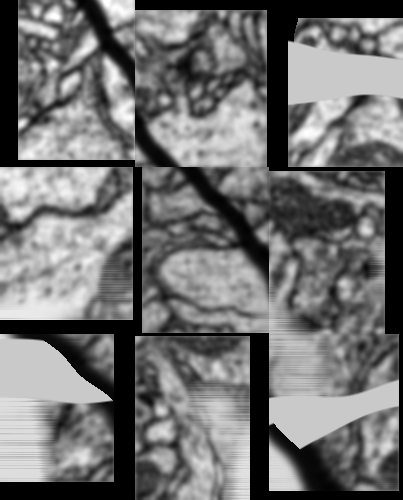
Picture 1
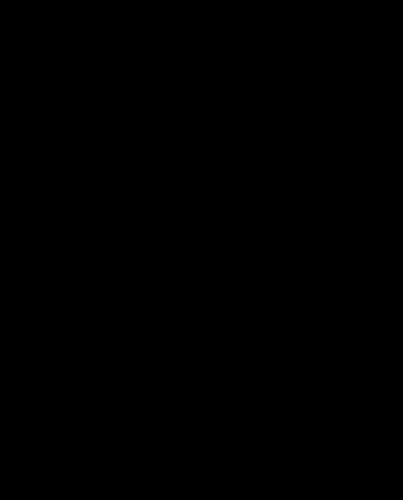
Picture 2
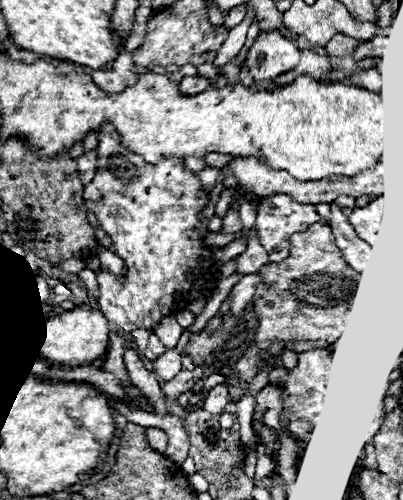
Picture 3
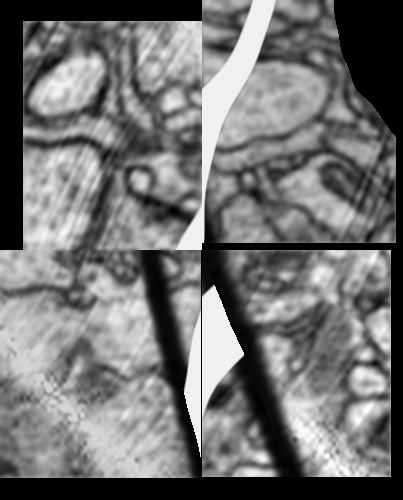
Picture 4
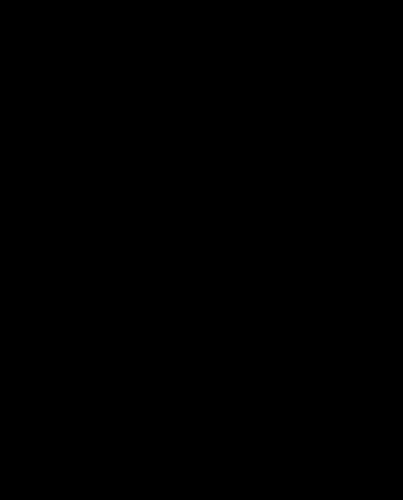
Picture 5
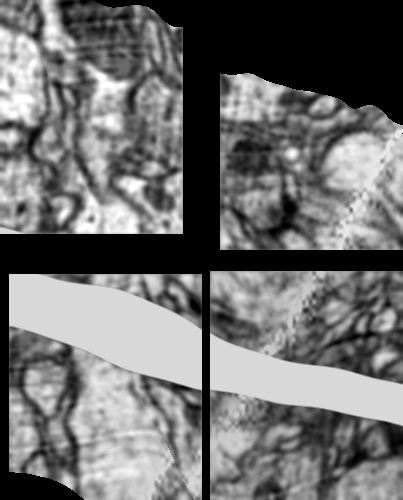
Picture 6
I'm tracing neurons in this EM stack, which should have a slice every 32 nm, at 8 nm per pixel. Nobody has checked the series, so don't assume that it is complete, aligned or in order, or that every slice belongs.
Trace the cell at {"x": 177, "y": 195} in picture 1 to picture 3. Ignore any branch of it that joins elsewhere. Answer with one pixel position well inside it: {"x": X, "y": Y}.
{"x": 323, "y": 20}

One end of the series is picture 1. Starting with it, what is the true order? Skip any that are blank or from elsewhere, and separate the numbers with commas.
1, 4, 3, 6

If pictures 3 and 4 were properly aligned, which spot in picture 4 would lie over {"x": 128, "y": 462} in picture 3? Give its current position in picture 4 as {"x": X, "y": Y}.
{"x": 112, "y": 212}

